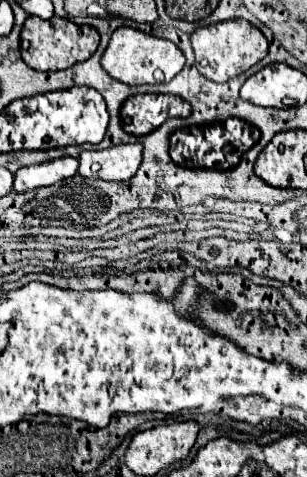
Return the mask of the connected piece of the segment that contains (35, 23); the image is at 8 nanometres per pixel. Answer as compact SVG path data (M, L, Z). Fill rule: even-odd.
M28 17L22 27L20 39L22 39L20 41L22 59L26 61L28 67L36 71L58 71L68 69L80 61L86 61L96 51L100 35L90 25L76 25L62 17L52 17L48 21L40 17Z

